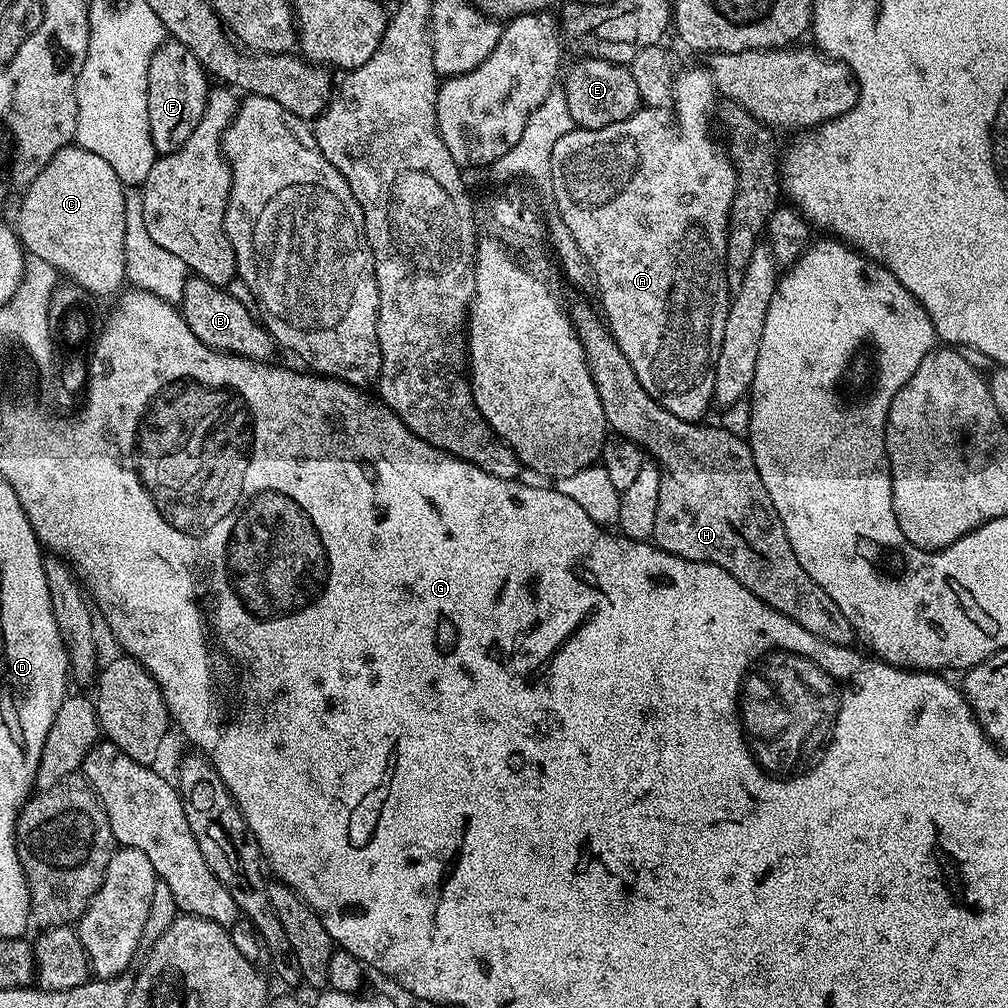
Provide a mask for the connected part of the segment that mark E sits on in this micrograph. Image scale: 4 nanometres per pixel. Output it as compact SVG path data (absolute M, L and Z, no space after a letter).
M580 58L562 80L562 91L566 94L566 106L570 106L570 118L578 128L602 130L622 122L640 111L642 105L638 85L632 77L631 67L615 64L599 58Z

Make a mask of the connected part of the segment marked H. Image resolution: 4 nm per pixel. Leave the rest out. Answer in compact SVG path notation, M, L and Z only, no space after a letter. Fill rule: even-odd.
M580 303L584 304L570 308L572 324L582 342L582 350L586 354L586 362L590 366L590 374L594 378L608 427L617 437L643 448L660 469L658 515L654 517L652 535L656 547L687 560L722 566L722 570L738 578L738 582L742 582L750 594L762 598L766 606L786 614L790 622L798 622L802 630L810 630L810 634L843 648L855 645L856 632L850 626L846 614L834 606L830 594L826 594L826 590L822 590L822 586L818 586L818 582L814 582L814 578L810 578L802 566L796 566L794 554L786 550L784 544L788 539L784 528L774 528L770 534L772 540L778 542L778 558L774 556L764 564L764 560L758 556L738 552L738 548L742 550L742 538L738 532L734 532L736 526L740 526L738 516L744 516L742 512L750 510L754 498L762 494L762 484L714 482L714 478L704 478L704 468L696 468L694 422L670 414L670 410L646 394L642 382L638 382L638 374L634 374L634 366L630 366L630 358L622 354L603 315L588 305L591 303Z

